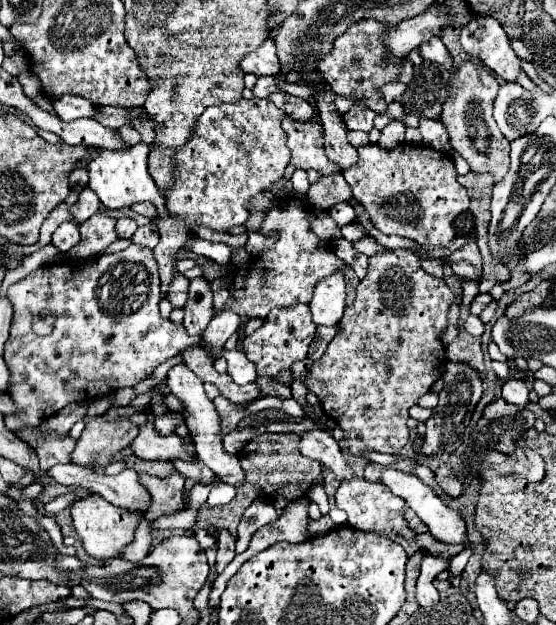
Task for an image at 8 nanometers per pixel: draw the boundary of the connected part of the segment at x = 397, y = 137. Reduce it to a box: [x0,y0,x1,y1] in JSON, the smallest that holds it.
[379,122,405,148]

